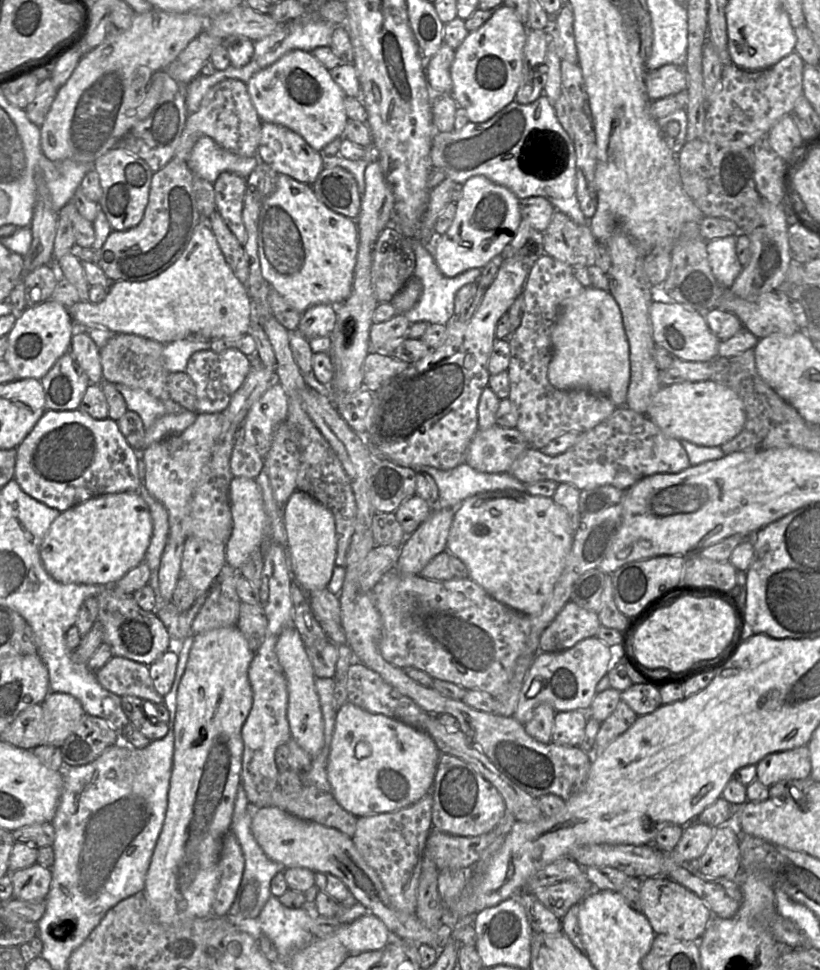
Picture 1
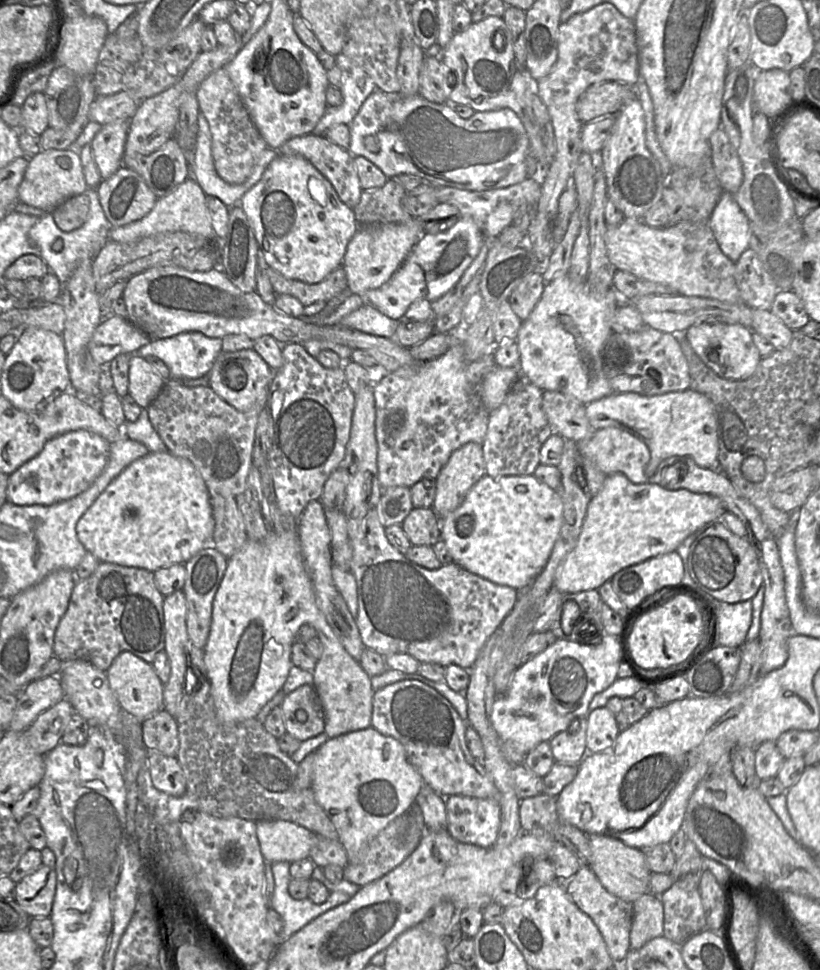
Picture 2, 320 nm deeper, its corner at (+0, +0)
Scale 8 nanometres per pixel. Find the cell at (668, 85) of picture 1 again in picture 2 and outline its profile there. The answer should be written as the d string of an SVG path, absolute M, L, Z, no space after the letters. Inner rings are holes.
M602 82L588 87L576 103L582 123L616 115L626 103L636 97L635 85L622 82Z

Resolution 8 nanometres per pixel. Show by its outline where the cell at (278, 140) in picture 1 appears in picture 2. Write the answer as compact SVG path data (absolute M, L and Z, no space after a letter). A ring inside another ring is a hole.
M306 134L288 140L277 152L281 155L300 155L304 157L331 183L344 204L353 209L359 203L362 189L354 165L354 156L348 149L341 148L325 136Z

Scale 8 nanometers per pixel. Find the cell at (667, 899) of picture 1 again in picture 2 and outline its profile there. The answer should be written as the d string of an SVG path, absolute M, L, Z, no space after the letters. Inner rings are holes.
M588 835L588 840L590 844L589 867L609 893L630 903L650 893L651 872L642 850L629 847L619 839L604 835Z

